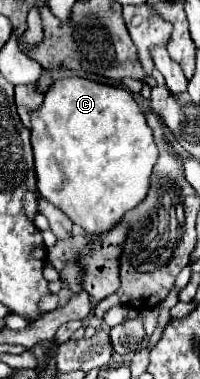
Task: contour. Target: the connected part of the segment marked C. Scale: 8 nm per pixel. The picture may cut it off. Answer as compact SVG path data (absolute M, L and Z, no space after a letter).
M65 78L53 82L43 104L31 112L31 146L39 194L63 210L73 224L81 224L87 234L99 234L115 228L121 216L147 196L149 176L159 154L153 130L131 92L91 82L87 78Z

